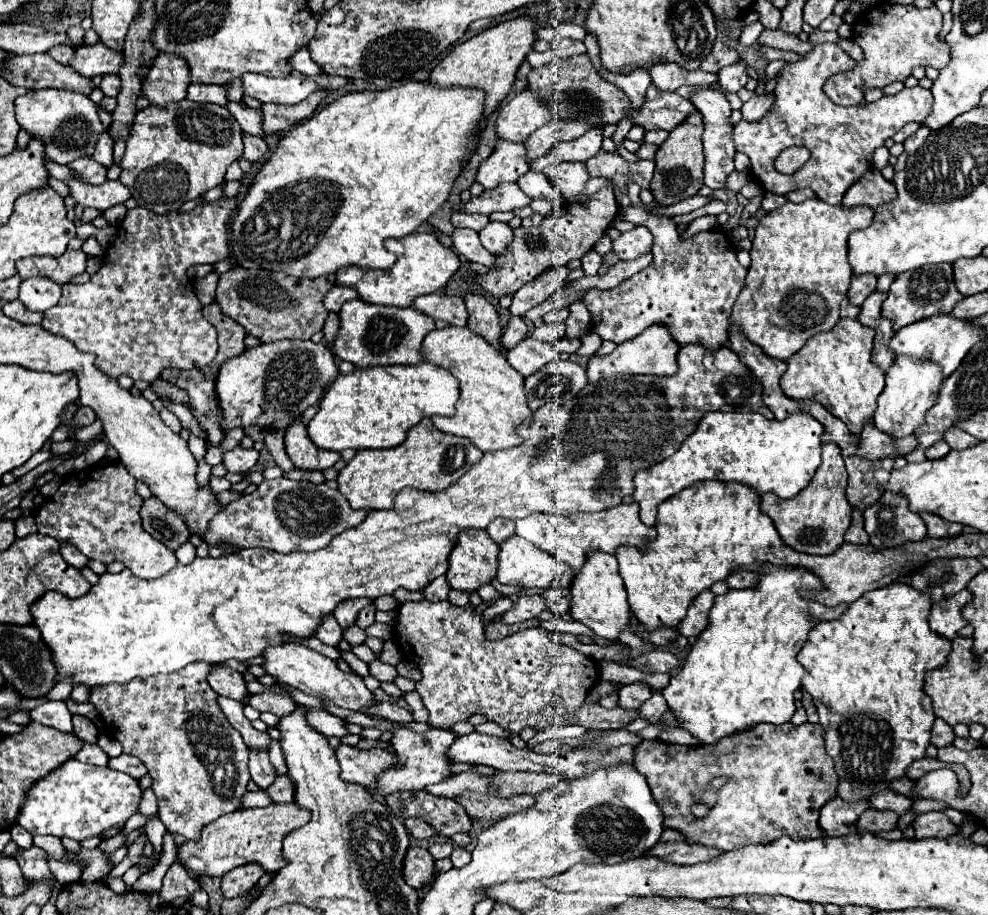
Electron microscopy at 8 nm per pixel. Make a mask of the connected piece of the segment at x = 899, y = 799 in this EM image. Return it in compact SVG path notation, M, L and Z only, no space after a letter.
M885 790L885 792L877 794L871 800L871 806L877 808L877 810L893 810L893 812L897 812L901 816L913 806L913 800L909 800L907 796L901 796L897 792L893 792L893 790Z

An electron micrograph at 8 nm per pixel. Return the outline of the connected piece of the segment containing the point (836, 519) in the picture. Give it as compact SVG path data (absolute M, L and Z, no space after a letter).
M823 444L821 464L807 488L803 488L793 500L777 500L773 494L761 496L761 512L773 520L781 540L797 552L833 554L843 544L843 534L851 524L853 508L845 500L845 484L847 472L839 448L835 444Z

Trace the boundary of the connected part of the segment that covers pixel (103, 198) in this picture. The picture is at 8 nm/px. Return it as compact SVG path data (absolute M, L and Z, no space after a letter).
M69 178L67 180L69 188L71 188L71 196L77 200L77 210L81 212L85 206L97 208L99 212L105 212L107 208L115 206L115 204L123 204L125 200L129 200L129 190L119 182L105 182L99 186L89 186L89 184L81 184L79 180Z

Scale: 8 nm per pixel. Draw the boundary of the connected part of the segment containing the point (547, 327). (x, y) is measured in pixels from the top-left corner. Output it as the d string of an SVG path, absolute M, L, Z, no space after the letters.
M539 322L531 334L533 338L537 340L543 340L543 342L551 342L555 344L557 340L565 338L565 326L561 324L549 324L549 322Z

